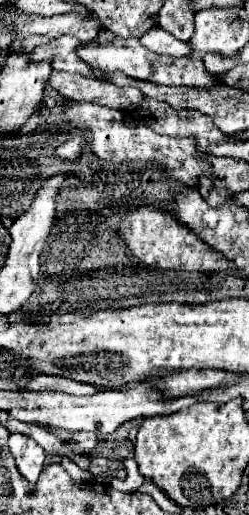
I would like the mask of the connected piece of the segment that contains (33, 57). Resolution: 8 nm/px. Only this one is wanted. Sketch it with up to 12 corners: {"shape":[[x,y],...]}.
{"shape":[[59,37],[37,45],[29,61],[51,59],[51,69],[91,75],[75,55],[79,39]]}

